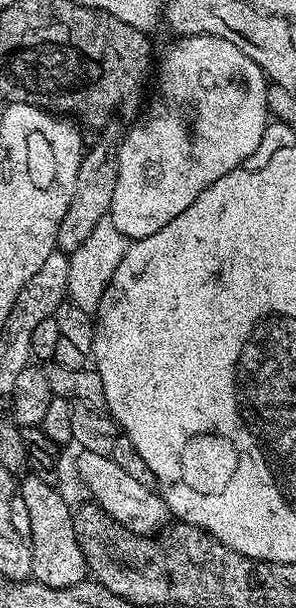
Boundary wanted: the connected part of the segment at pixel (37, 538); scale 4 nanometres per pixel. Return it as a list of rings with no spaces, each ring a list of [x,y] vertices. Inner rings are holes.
[[[33,475],[21,481],[26,510],[30,516],[32,578],[47,587],[64,588],[87,579],[87,566],[81,546],[77,543],[75,517],[56,486]]]

